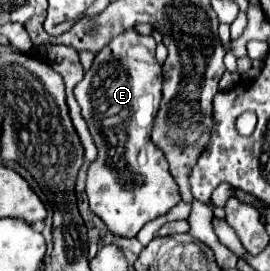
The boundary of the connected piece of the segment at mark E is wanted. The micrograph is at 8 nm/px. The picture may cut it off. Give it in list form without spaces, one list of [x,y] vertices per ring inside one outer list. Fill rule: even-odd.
[[[128,30],[116,36],[106,48],[102,48],[96,54],[92,68],[74,88],[74,96],[82,108],[82,116],[88,122],[90,134],[98,148],[98,156],[90,164],[86,176],[86,194],[90,200],[90,210],[96,216],[100,216],[114,234],[126,238],[134,238],[146,222],[166,214],[172,206],[180,202],[178,186],[168,170],[168,162],[162,150],[150,140],[154,116],[162,100],[162,66],[158,64],[154,50],[156,42],[152,36],[140,36],[134,30]],[[108,164],[118,164],[120,168],[112,170]]]

